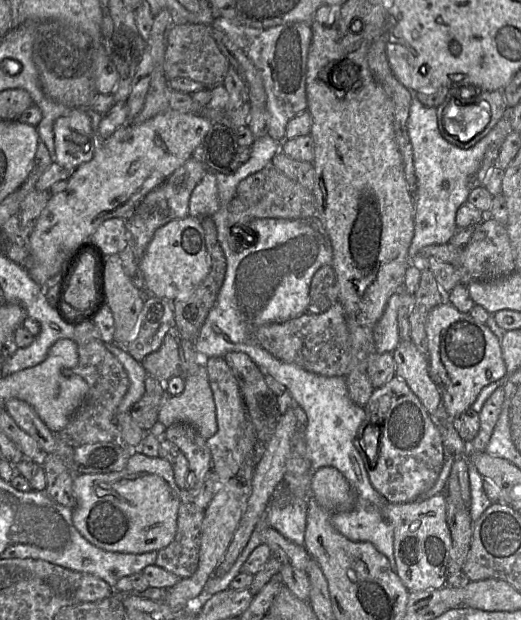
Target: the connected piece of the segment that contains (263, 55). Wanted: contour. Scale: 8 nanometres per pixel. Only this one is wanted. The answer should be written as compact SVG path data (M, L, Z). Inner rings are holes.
M216 17L211 26L223 31L245 52L259 71L267 95L267 134L282 143L289 121L308 108L306 73L308 50L312 39L310 24L290 22L258 29L236 24L224 17Z

